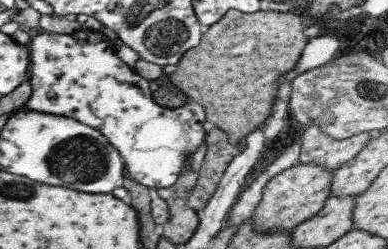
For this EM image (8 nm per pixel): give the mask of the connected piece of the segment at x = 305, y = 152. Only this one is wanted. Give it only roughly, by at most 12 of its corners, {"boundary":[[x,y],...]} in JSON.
{"boundary":[[309,126],[296,165],[335,170],[353,159],[369,132],[336,141]]}

